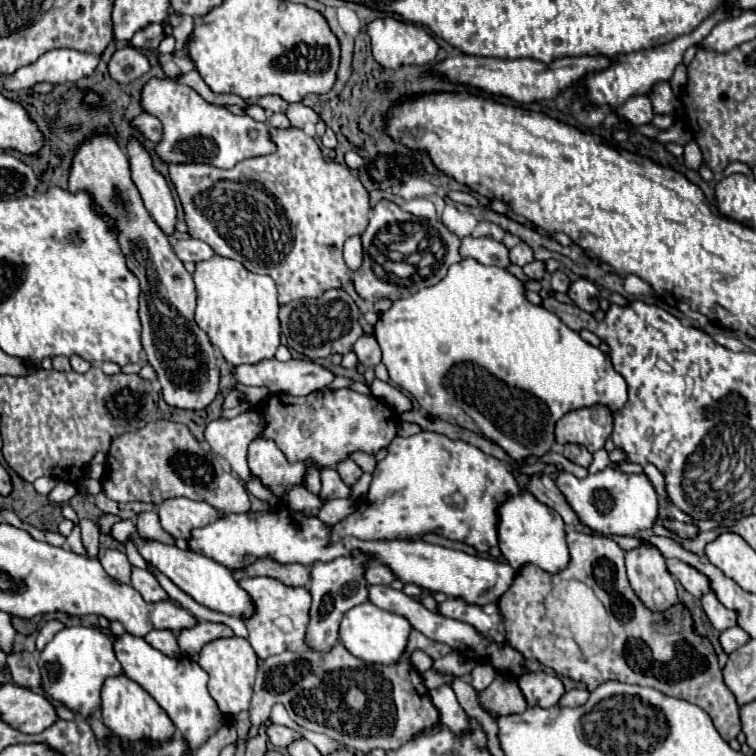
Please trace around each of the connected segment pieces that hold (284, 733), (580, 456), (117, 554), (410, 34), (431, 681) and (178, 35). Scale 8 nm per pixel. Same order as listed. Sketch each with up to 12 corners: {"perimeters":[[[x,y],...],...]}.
{"perimeters":[[[267,725],[271,743],[281,749],[293,739],[303,739],[299,731],[283,725]],[[567,443],[563,455],[569,461],[589,467],[591,453],[583,445]],[[105,551],[103,569],[119,583],[129,583],[131,567],[121,551]],[[393,17],[367,25],[379,65],[429,65],[439,45]],[[433,669],[425,671],[423,681],[429,689],[451,683],[453,677],[439,675]],[[183,16],[182,22],[173,27],[175,51],[183,49],[191,34],[193,18]]]}

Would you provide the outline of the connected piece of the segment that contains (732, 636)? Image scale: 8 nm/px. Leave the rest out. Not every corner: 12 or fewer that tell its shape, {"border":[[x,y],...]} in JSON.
{"border":[[741,627],[725,629],[719,637],[729,655],[751,637]]}

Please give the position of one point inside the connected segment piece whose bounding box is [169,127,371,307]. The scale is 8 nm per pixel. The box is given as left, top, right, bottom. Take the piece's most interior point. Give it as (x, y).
(286, 215)

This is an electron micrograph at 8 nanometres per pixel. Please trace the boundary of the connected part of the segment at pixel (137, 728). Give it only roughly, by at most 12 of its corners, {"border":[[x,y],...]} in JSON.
{"border":[[125,675],[101,687],[101,717],[117,737],[163,741],[175,725]]}

